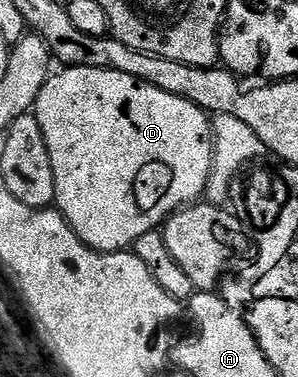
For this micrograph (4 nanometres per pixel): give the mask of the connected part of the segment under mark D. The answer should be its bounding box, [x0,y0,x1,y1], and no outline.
[34,66,215,254]

